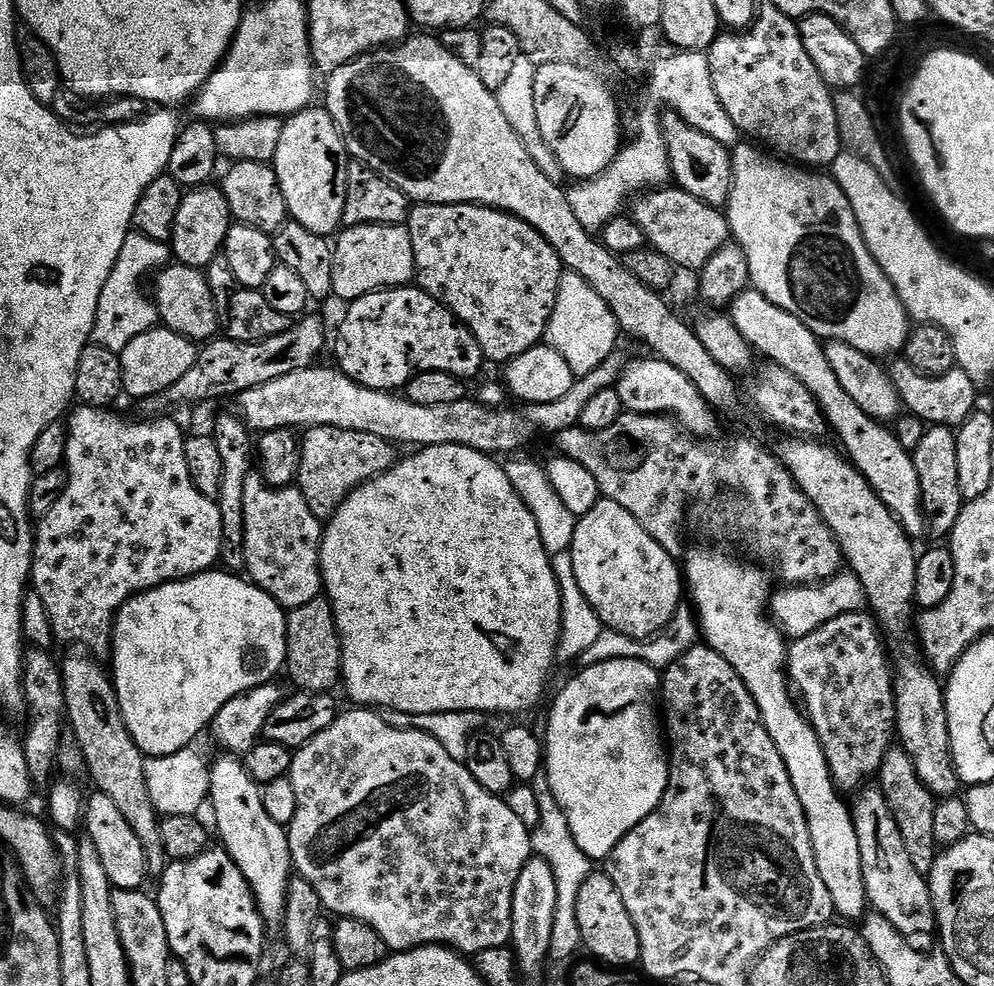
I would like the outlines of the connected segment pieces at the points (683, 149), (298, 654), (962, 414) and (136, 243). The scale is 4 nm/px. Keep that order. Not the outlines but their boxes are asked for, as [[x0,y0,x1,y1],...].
[[660,111,732,209],[286,596,342,692],[890,358,978,429],[92,231,170,353]]

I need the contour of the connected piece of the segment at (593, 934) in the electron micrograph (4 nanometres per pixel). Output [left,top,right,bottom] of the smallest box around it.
[578,871,640,965]

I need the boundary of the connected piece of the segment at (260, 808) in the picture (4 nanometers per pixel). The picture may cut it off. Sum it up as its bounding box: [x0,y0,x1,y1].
[210,766,294,925]

